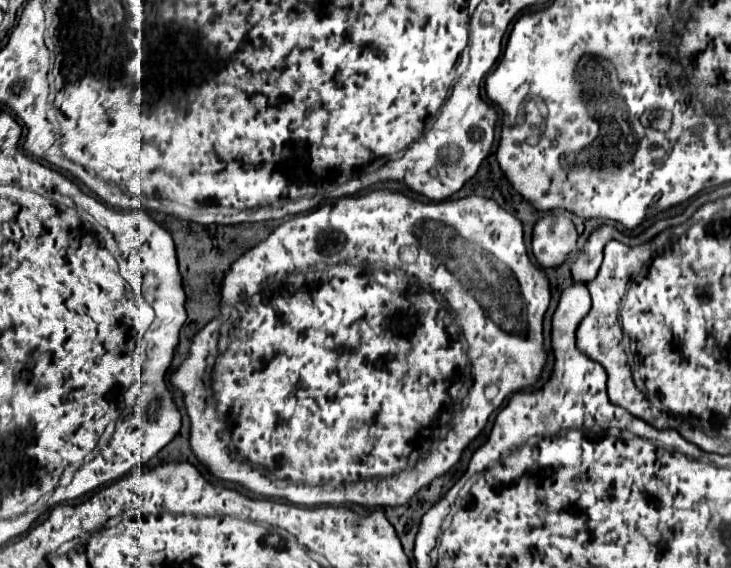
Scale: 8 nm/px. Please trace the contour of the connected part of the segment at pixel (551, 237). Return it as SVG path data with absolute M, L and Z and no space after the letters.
M563 210L547 212L533 228L533 254L543 268L559 266L577 248L577 230Z

